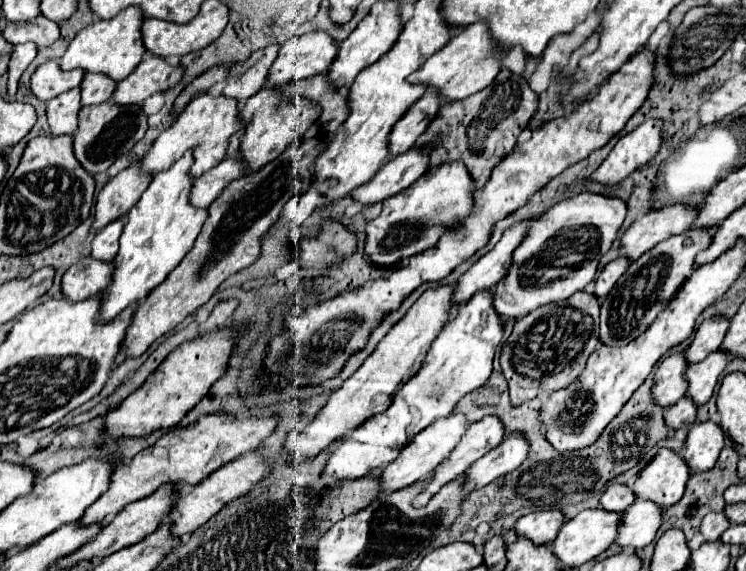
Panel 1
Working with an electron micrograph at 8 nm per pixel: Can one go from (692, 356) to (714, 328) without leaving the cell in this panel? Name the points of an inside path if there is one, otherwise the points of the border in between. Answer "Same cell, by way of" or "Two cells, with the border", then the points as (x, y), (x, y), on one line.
Same cell, by way of (699, 341)

